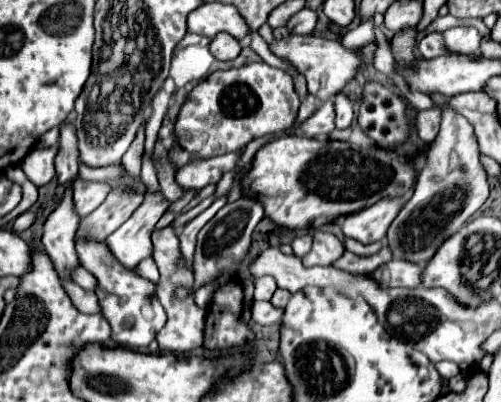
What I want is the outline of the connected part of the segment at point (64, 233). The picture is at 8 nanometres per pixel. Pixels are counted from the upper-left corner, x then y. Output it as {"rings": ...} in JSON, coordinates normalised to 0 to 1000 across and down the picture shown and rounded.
{"rings":[[[144,460],[132,465],[112,520],[92,540],[84,565],[84,609],[92,614],[112,679],[124,694],[140,694],[128,669],[156,659],[156,634],[148,619],[148,580],[156,575],[156,530],[144,510]]]}

